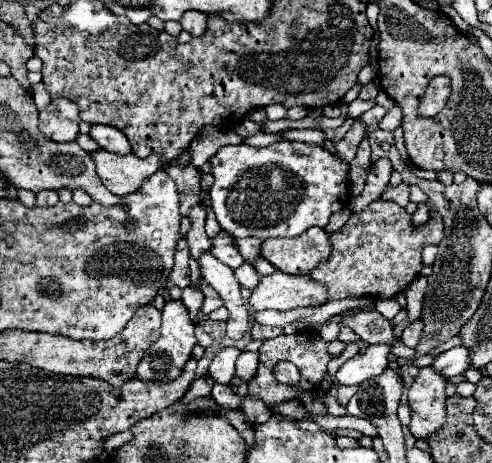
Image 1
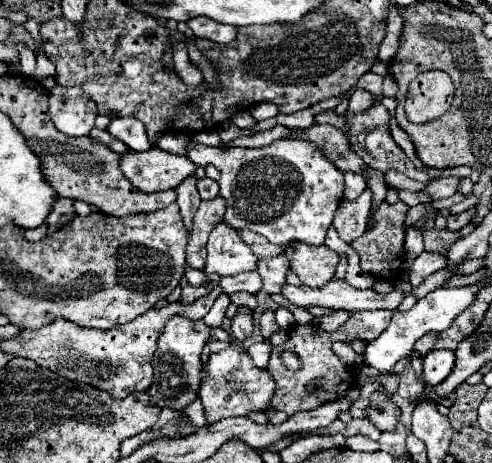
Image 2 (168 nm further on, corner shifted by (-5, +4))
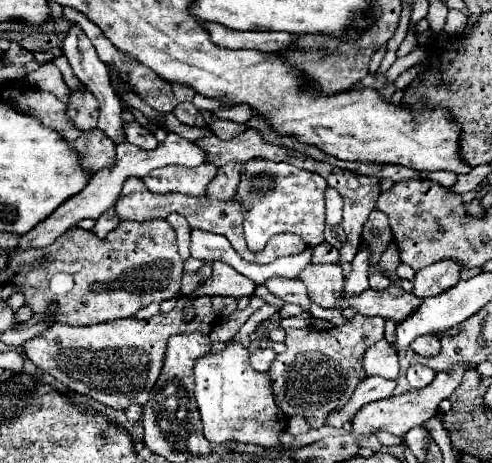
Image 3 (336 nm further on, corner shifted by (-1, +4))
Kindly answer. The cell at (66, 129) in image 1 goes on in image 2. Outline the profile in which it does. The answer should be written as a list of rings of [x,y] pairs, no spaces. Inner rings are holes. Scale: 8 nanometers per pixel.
[[[55,85],[49,97],[49,117],[65,135],[89,135],[99,115],[97,105],[85,97],[81,87]]]

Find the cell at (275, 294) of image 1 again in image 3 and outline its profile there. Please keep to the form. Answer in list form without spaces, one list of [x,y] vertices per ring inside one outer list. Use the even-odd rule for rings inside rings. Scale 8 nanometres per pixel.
[[[391,283],[385,291],[367,289],[357,295],[341,295],[343,301],[337,301],[337,309],[355,307],[361,315],[381,315],[385,319],[395,319],[397,323],[403,321],[413,309],[421,305],[421,299],[413,293],[403,291],[399,285]]]

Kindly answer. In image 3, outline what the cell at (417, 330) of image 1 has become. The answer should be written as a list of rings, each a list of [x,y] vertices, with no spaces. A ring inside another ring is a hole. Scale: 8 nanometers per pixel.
[[[423,335],[423,337],[417,337],[411,345],[411,349],[417,353],[417,355],[435,355],[439,353],[439,337],[437,335]]]

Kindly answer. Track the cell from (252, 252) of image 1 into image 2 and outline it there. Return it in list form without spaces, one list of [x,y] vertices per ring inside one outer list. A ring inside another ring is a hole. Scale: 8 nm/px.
[[[269,257],[269,261],[259,261],[257,273],[263,279],[263,289],[267,293],[281,293],[285,281],[285,275],[291,271],[289,257]]]

